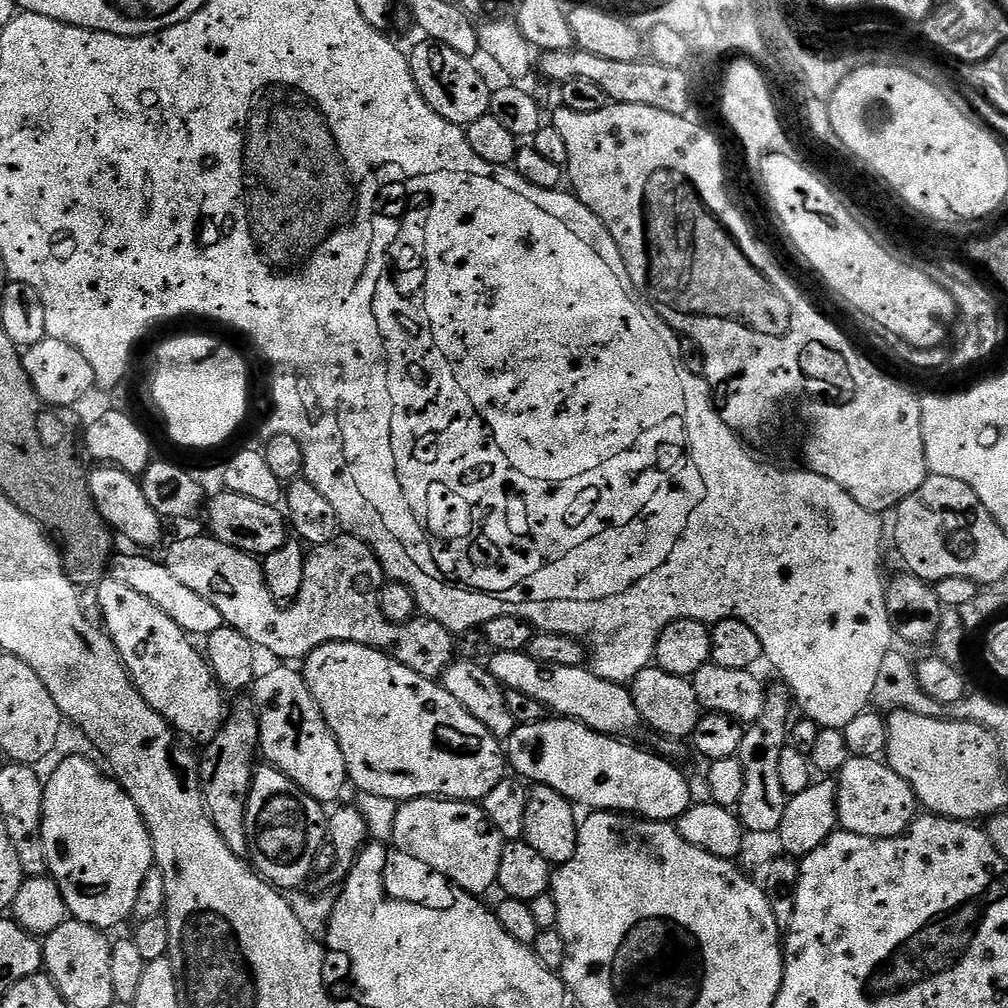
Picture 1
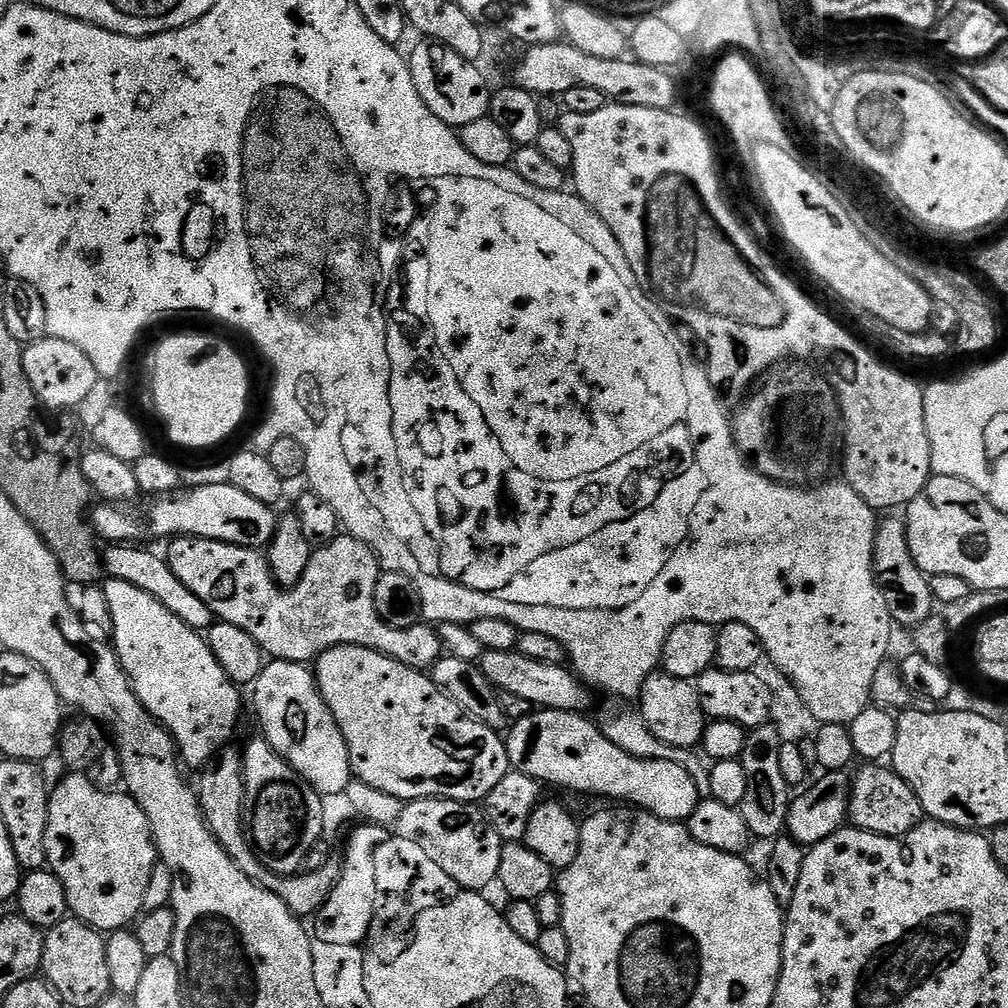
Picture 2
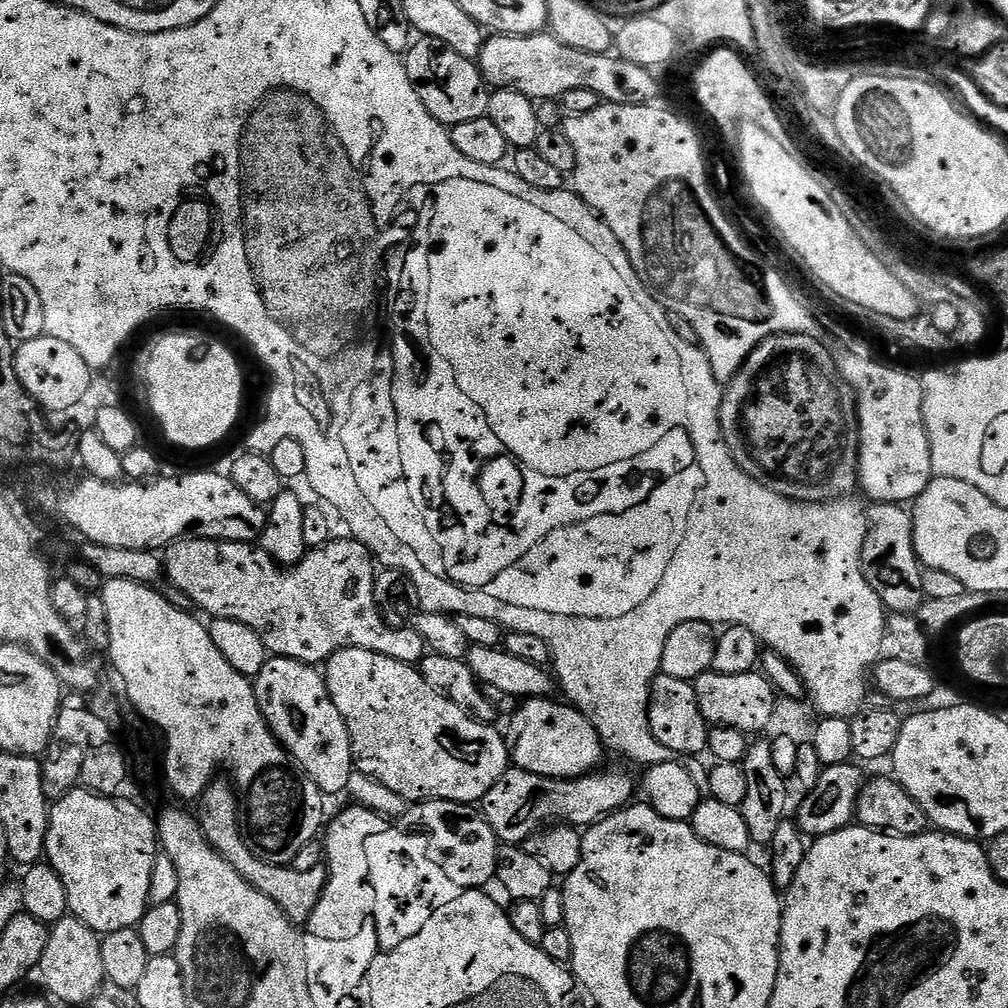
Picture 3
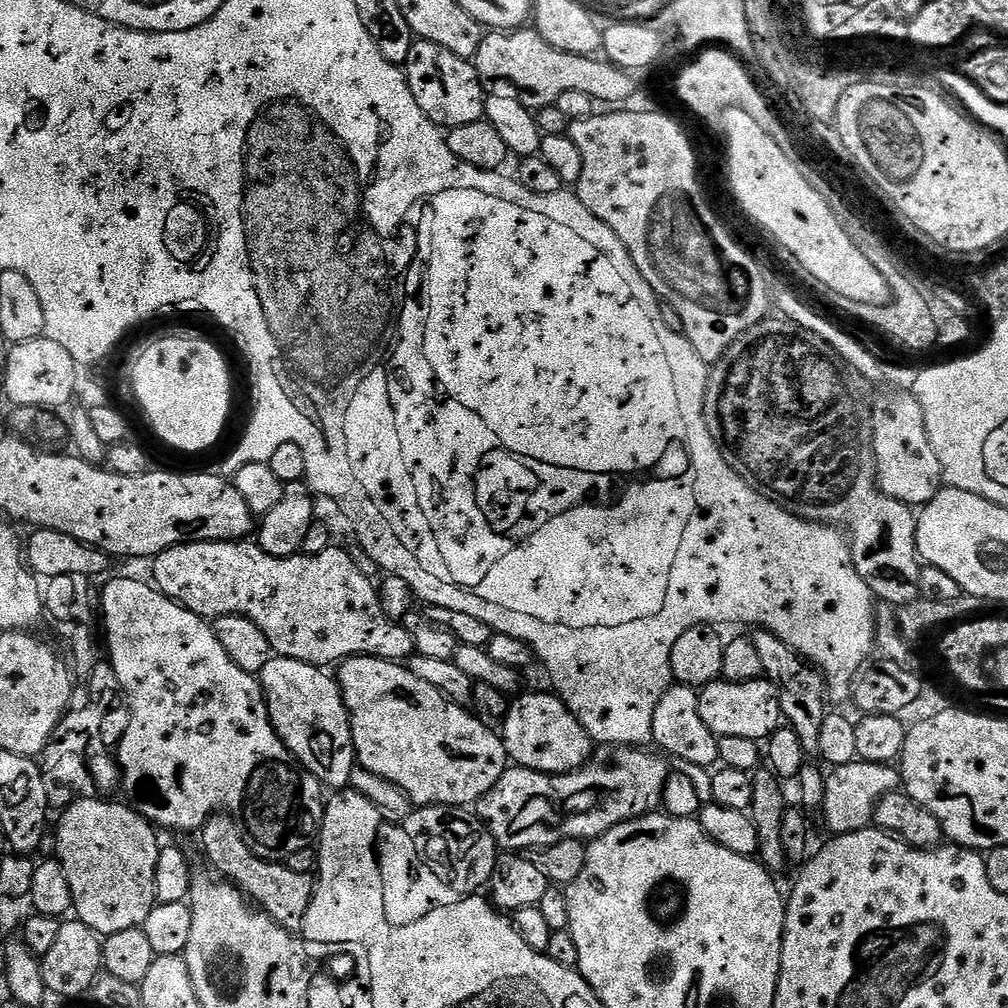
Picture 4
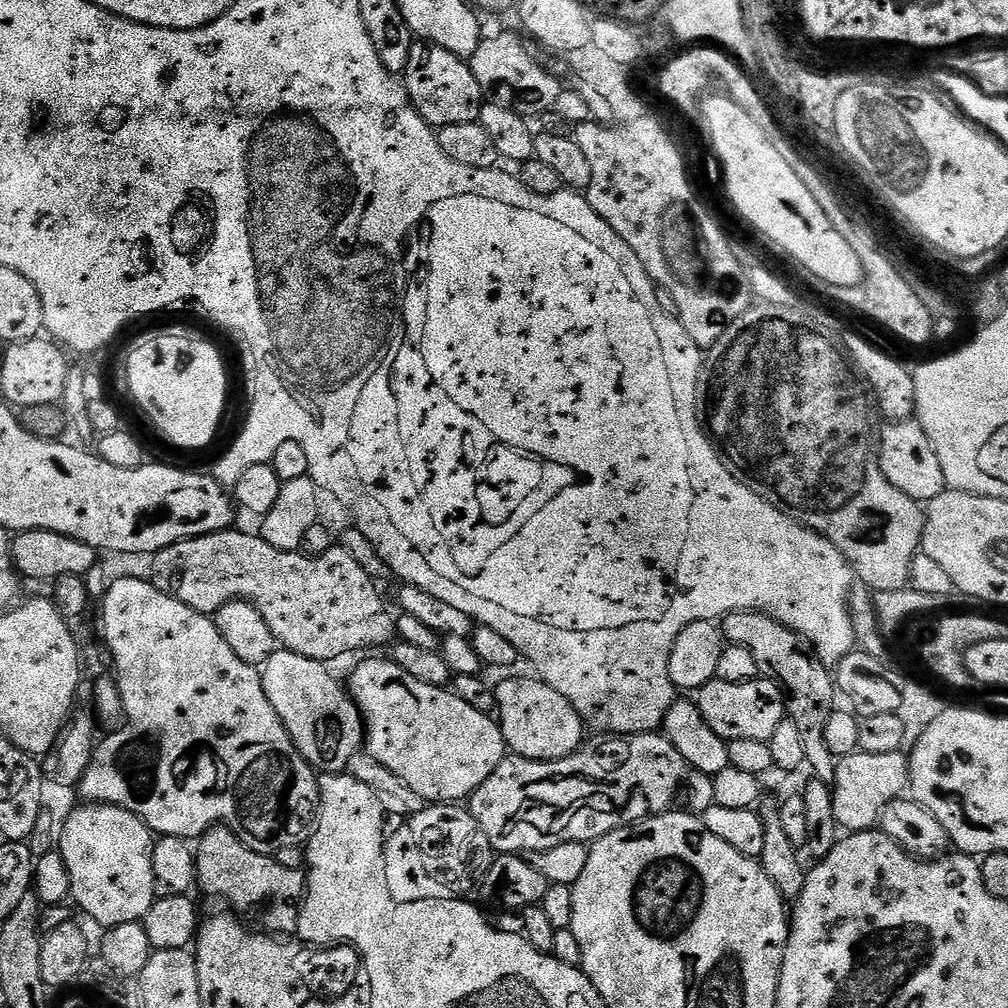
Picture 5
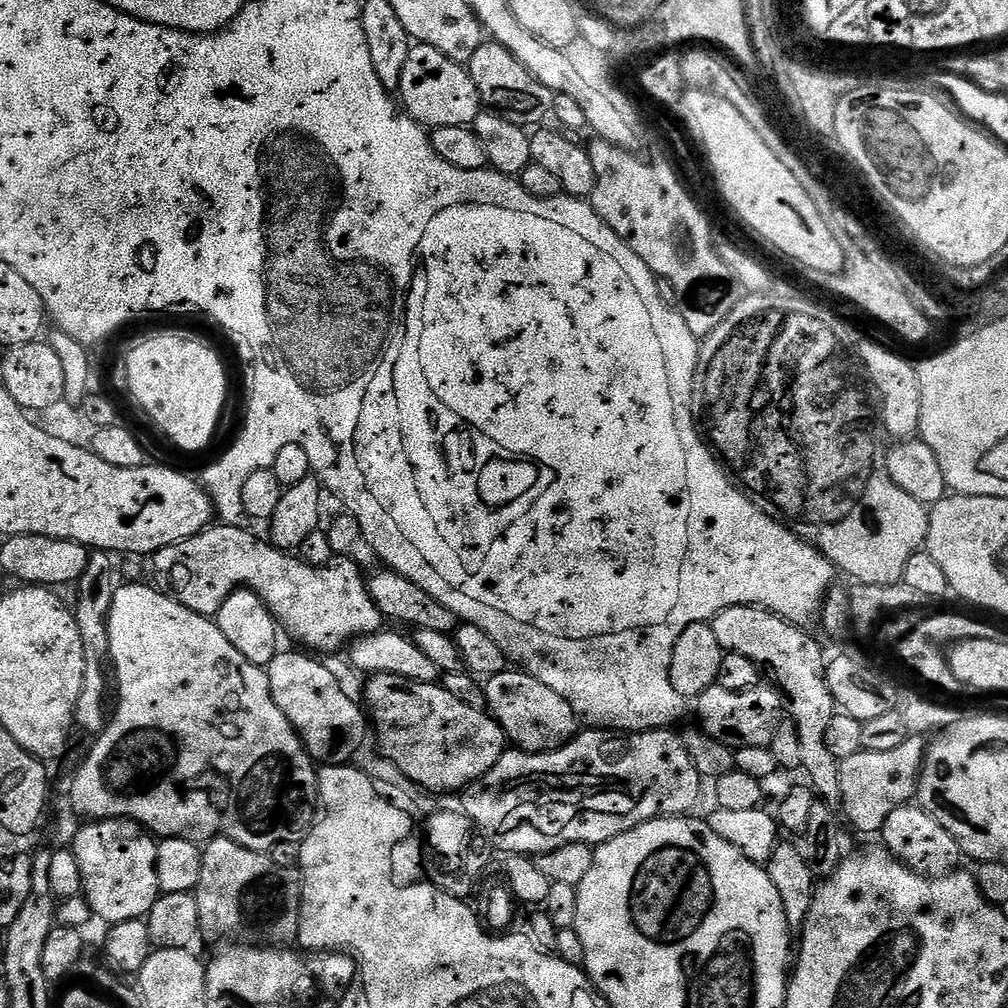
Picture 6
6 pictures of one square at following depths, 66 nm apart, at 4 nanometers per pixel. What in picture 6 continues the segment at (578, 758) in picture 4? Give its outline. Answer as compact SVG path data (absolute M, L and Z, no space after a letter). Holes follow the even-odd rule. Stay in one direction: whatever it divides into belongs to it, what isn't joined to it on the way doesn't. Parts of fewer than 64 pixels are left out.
M505 670L487 677L483 685L488 699L487 711L491 713L500 729L517 749L526 752L549 752L551 748L561 748L578 731L578 721L570 702L562 694L554 694L550 686L538 682L529 672Z

